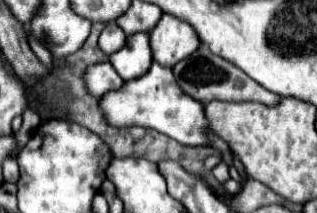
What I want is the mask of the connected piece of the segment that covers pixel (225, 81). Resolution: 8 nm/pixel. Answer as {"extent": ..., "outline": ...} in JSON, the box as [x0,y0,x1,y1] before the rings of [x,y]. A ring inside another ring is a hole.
{"extent":[174,45,282,107],"outline":[[[200,45],[200,49],[194,51],[194,55],[176,63],[174,65],[174,75],[180,83],[180,87],[204,105],[210,103],[212,99],[218,99],[218,101],[236,101],[236,103],[254,101],[254,103],[262,103],[266,107],[276,107],[282,99],[280,95],[274,95],[274,93],[266,91],[264,87],[260,87],[258,83],[254,83],[242,69],[232,65],[230,61],[214,55],[206,45]]]}

